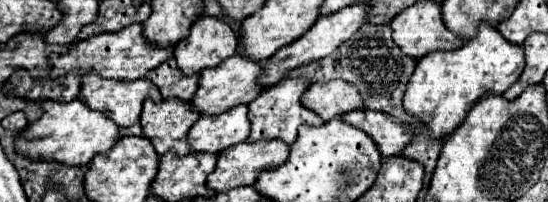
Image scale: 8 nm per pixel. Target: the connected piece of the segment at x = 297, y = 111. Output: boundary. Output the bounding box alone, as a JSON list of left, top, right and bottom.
[248,77,322,145]

